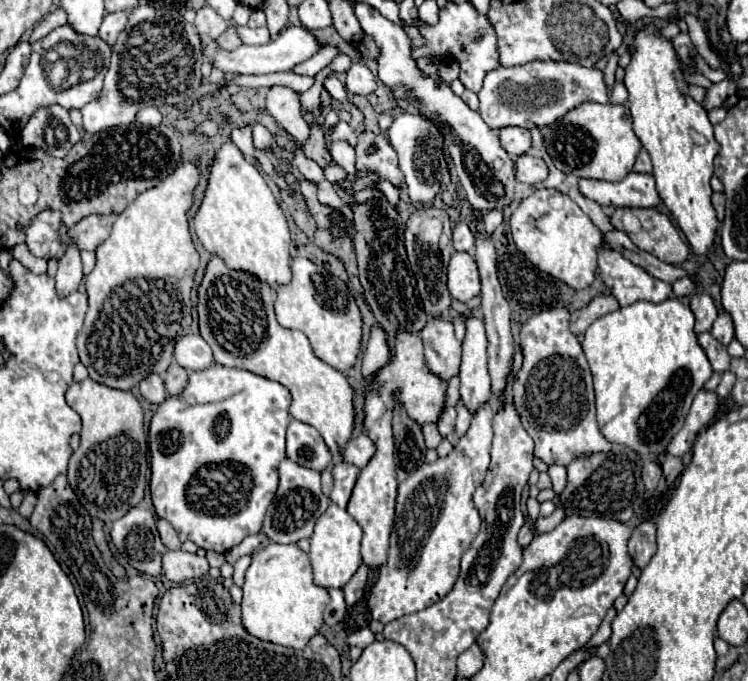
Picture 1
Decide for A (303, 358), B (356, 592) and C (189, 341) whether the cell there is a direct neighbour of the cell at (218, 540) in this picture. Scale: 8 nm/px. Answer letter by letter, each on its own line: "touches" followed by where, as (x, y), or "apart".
A: touches (263, 377)
B: apart
C: touches (202, 369)

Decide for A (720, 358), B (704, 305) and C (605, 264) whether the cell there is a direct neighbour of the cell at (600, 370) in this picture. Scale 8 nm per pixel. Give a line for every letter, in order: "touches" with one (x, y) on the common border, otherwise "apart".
A: touches (705, 353)
B: touches (694, 319)
C: touches (646, 301)

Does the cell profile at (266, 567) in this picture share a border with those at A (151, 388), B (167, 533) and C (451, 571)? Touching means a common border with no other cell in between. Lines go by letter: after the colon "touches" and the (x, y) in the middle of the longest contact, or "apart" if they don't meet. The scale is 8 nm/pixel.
A: apart
B: apart
C: apart

